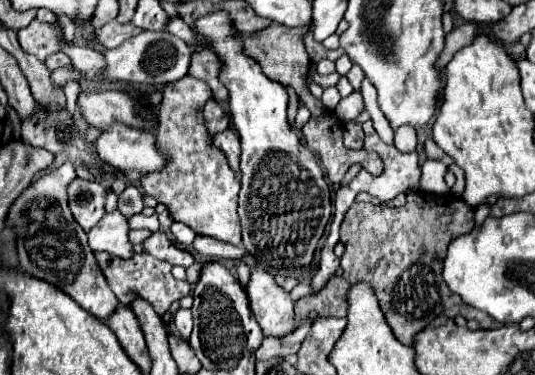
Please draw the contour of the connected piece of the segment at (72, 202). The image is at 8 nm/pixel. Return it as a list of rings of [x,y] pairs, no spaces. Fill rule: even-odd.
[[[73,182],[69,188],[69,206],[73,208],[73,216],[79,222],[79,226],[89,232],[105,214],[103,208],[103,186],[99,190],[99,182]]]

